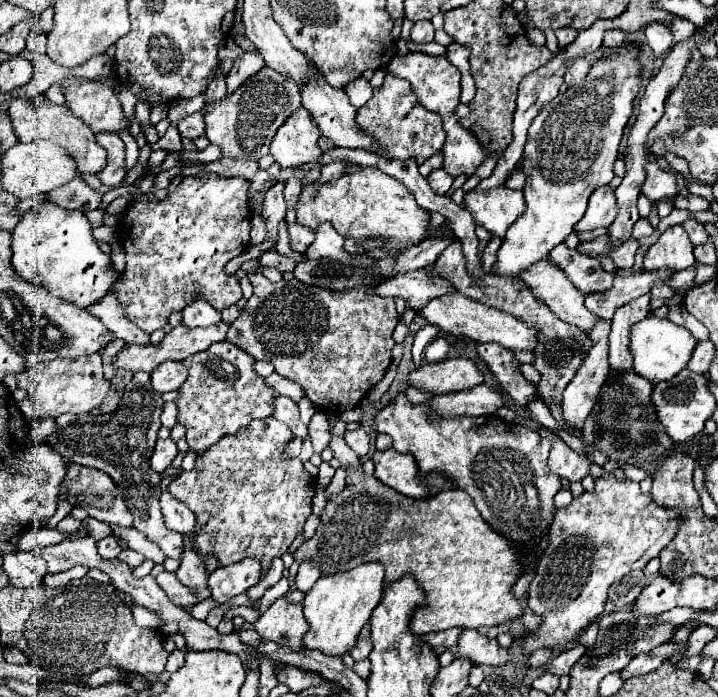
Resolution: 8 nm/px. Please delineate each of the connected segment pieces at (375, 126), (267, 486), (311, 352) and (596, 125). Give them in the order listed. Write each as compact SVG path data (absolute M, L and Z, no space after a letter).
M386 74L384 86L374 88L374 96L362 108L358 108L356 122L374 142L384 148L384 156L390 160L414 158L424 162L432 154L441 151L446 138L441 116L426 110L416 100L410 82L392 74Z
M270 416L264 420L254 420L248 428L242 428L238 430L238 434L226 436L218 444L204 450L204 454L196 456L196 466L190 472L182 472L170 482L168 492L196 514L194 550L200 556L214 554L220 564L234 564L244 558L258 558L266 574L272 558L288 552L292 540L302 532L308 516L312 514L312 496L316 492L316 482L304 470L302 460L282 456L290 440L294 440L290 428L276 418Z
M248 274L248 278L254 286L254 294L240 310L240 316L230 324L226 340L248 352L254 360L272 362L280 376L302 384L306 396L316 408L320 408L318 410L340 414L358 406L366 392L382 380L392 362L392 332L398 324L394 298L368 294L362 288L330 292L296 280L272 284L262 274Z
M628 40L626 46L618 48L606 58L600 58L578 86L568 88L564 94L558 94L552 102L542 106L542 110L530 124L524 150L526 212L510 226L498 250L498 262L494 274L518 276L534 262L546 258L546 254L550 254L554 246L562 244L572 234L572 228L586 212L590 194L614 178L614 162L618 160L618 146L622 142L622 132L632 116L634 98L640 92L642 66L638 60L638 52L640 50L636 40Z

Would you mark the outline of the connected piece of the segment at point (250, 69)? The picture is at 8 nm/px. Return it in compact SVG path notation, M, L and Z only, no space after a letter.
M244 52L234 60L234 66L226 78L228 82L228 92L234 92L242 82L246 82L252 74L256 74L264 66L262 56L256 52Z

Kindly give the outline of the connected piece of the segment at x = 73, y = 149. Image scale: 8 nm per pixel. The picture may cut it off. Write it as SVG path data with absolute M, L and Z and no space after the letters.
M44 94L36 96L34 100L30 100L28 96L22 96L22 98L16 98L16 100L10 100L8 114L12 118L14 132L22 142L32 142L36 138L42 138L42 140L50 140L50 142L56 142L62 148L66 148L68 154L78 162L78 174L80 176L98 174L104 168L106 150L96 144L94 132L86 126L86 122L76 118L66 104L56 106Z

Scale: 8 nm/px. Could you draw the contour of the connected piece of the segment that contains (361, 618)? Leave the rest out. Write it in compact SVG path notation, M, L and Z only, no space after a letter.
M366 562L348 572L322 574L306 594L302 606L304 616L310 624L308 634L304 636L304 646L308 650L320 650L330 656L342 656L350 652L356 644L356 638L362 626L370 620L372 610L380 604L384 592L384 566L380 562Z

